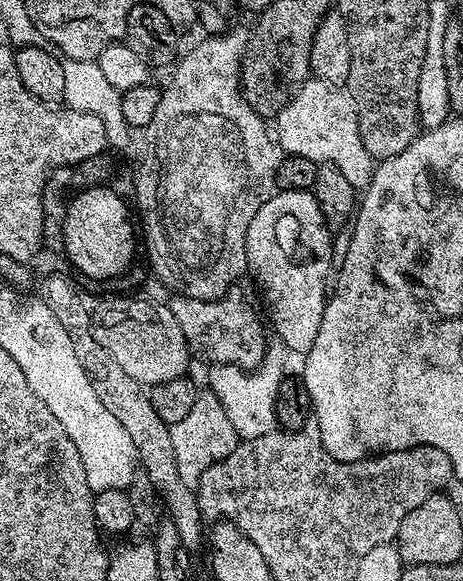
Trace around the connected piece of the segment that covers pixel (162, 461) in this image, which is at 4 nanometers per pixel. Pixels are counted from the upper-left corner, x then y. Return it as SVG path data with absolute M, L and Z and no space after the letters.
M50 274L42 282L40 291L42 303L52 308L52 316L64 324L68 332L68 340L72 340L72 349L76 351L76 360L80 360L80 368L88 376L96 396L100 396L100 404L120 420L124 432L132 436L132 444L138 453L138 466L146 469L145 481L157 492L164 510L168 513L169 521L176 524L176 530L180 532L180 540L191 550L197 551L197 546L204 542L204 530L202 534L202 522L204 515L198 506L198 498L191 487L186 486L180 478L180 471L176 466L175 449L172 448L171 425L160 420L155 409L152 408L147 387L142 383L132 380L116 360L112 360L112 352L108 352L96 340L94 335L94 323L92 321L92 310L82 299L80 291L74 287L74 282L66 274Z

